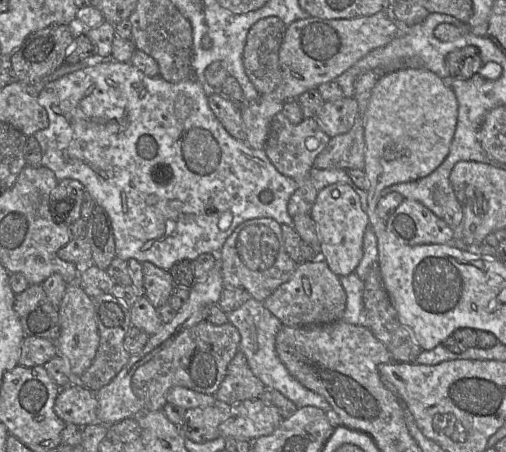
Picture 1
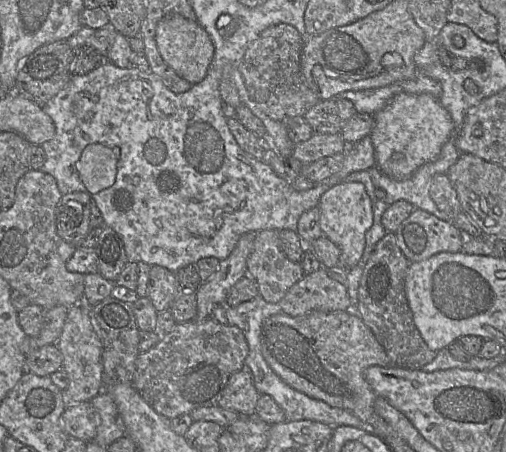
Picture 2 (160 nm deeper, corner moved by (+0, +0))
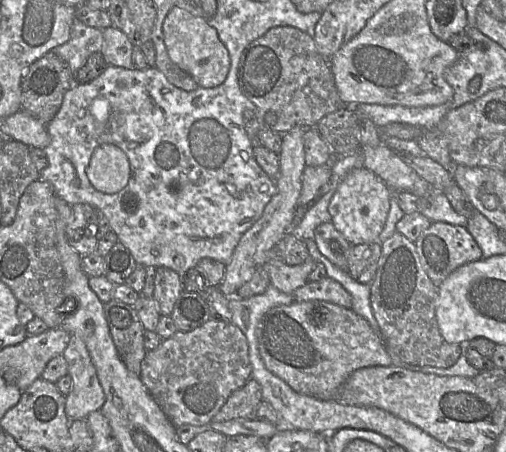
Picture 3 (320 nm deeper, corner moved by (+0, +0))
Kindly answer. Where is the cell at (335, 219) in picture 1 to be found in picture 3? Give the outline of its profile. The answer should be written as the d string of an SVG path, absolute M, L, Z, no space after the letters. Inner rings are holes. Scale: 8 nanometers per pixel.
M365 167L354 169L342 180L330 200L331 223L352 245L378 241L393 196L393 190L374 172Z

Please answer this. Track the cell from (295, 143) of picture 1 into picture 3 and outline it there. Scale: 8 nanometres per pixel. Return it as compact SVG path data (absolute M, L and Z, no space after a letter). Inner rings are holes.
M327 222L317 226L313 239L322 255L346 271L353 245L335 228L333 223Z

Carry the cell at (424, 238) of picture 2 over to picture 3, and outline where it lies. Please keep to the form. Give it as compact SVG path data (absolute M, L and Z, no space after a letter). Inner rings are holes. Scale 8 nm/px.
M432 222L429 228L423 231L414 243L424 271L436 285L442 283L459 267L483 258L482 250L473 236L466 227L460 225Z

